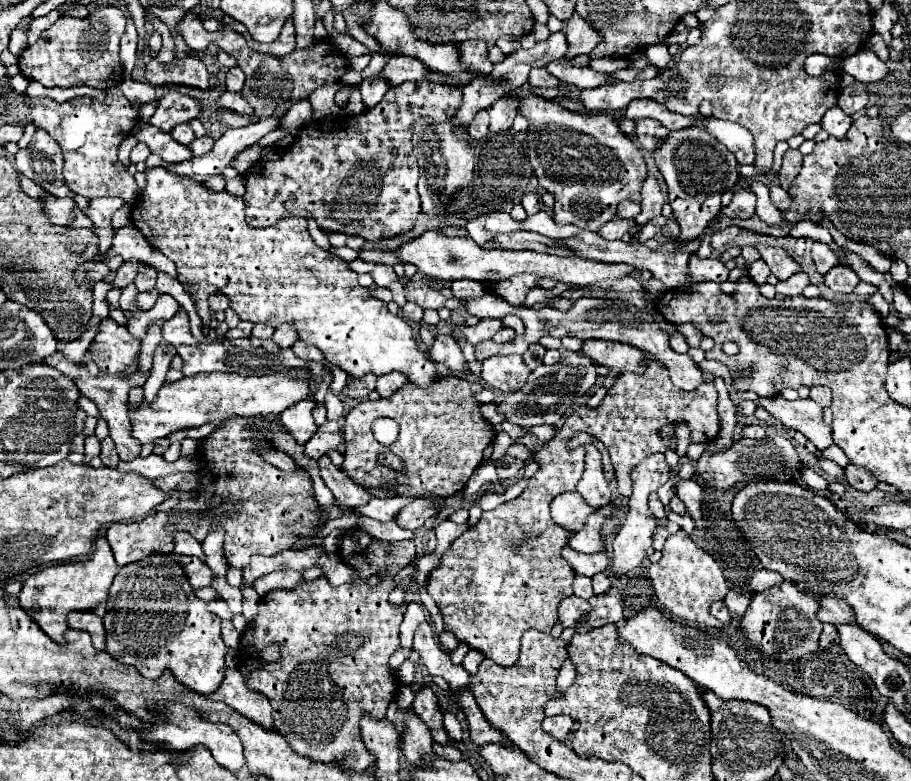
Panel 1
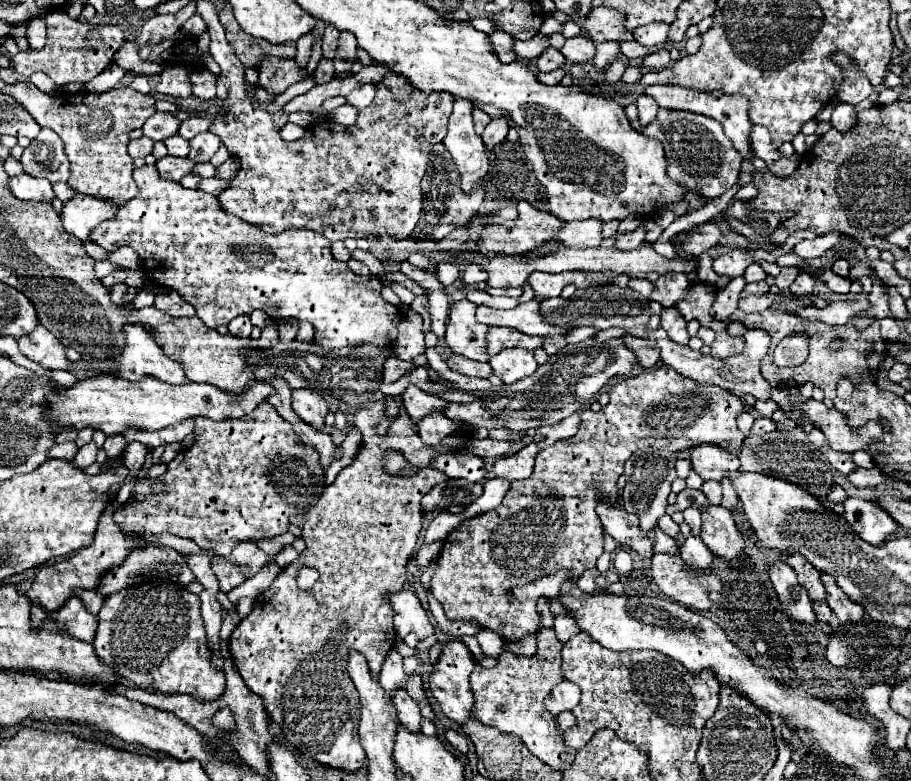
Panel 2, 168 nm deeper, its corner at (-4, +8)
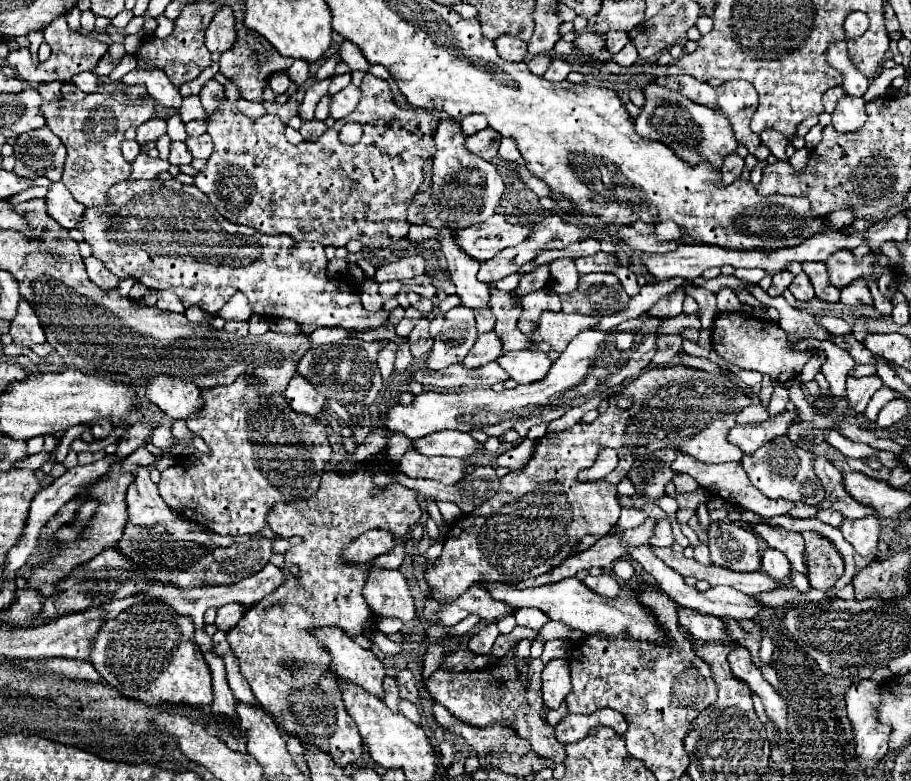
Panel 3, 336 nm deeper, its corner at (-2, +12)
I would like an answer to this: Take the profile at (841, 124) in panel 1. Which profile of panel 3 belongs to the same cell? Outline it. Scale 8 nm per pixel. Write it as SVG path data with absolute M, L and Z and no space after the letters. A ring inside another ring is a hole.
M844 96L832 112L832 126L844 134L862 128L864 122L866 122L866 112L864 112L864 100L862 98Z

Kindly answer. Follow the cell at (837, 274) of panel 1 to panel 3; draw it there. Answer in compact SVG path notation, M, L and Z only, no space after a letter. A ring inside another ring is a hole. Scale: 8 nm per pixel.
M802 262L802 270L810 276L810 282L812 282L818 298L828 300L828 302L840 300L840 290L836 286L832 286L828 272L826 272L826 264L822 264L822 262Z

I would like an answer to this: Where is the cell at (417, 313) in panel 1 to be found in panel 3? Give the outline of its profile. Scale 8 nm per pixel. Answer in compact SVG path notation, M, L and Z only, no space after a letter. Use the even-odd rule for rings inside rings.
M408 292L408 302L410 306L414 306L416 310L420 312L430 312L432 310L432 302L420 294L414 294L414 292Z

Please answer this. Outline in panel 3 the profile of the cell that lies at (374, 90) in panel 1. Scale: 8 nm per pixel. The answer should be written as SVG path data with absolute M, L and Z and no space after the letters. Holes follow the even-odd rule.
M348 84L344 90L340 90L338 94L332 96L330 116L336 118L336 120L348 116L352 110L356 110L360 98L362 98L362 90L358 86L354 86L354 84Z

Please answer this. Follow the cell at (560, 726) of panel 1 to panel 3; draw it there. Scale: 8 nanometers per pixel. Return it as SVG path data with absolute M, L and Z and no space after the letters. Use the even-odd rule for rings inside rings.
M550 660L542 670L542 698L546 708L558 708L570 694L570 670L566 660Z

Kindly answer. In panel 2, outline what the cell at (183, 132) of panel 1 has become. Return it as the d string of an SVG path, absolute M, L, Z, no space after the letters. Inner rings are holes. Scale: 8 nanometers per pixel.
M192 116L192 118L186 118L186 120L180 124L178 134L180 134L182 138L190 140L190 138L194 138L196 134L206 132L208 126L210 126L210 120L208 120L206 116Z

